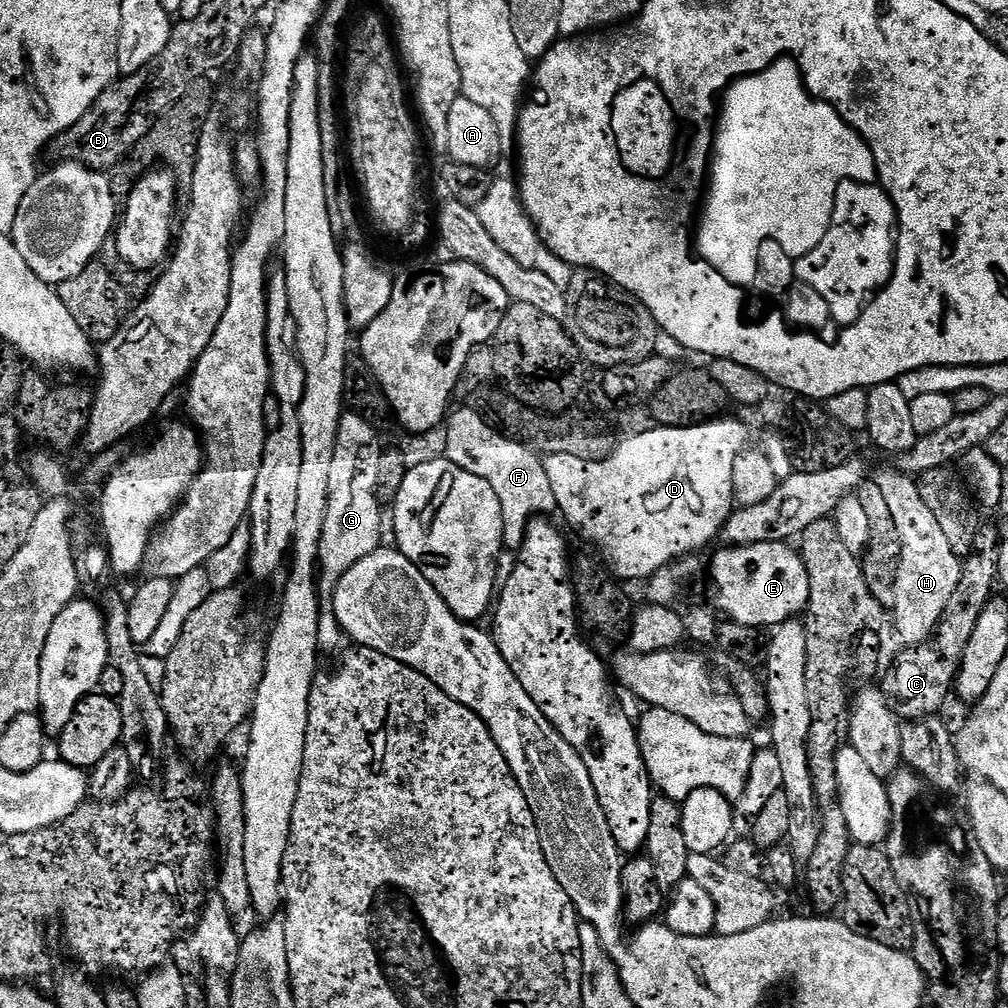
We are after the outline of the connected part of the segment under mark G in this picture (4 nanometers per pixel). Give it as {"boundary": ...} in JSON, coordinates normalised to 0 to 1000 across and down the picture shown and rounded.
{"boundary":[[[341,411],[337,414],[335,423],[335,435],[333,436],[333,445],[331,446],[331,459],[327,465],[327,496],[323,502],[323,518],[319,522],[319,538],[317,539],[317,558],[315,561],[315,586],[317,588],[317,616],[315,617],[315,641],[317,647],[329,647],[337,638],[342,638],[341,626],[337,623],[335,613],[331,609],[331,597],[329,590],[335,581],[337,574],[349,562],[359,558],[367,550],[371,550],[373,545],[378,543],[377,536],[377,507],[379,501],[377,495],[373,493],[373,483],[375,482],[375,458],[379,441],[373,434],[373,429],[368,420],[360,413],[352,411]]]}

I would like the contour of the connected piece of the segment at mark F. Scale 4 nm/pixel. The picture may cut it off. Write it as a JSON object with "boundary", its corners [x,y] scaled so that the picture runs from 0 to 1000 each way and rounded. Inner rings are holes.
{"boundary":[[[460,403],[449,408],[452,417],[446,412],[442,417],[442,425],[448,428],[448,438],[444,440],[442,452],[452,452],[457,460],[468,464],[466,470],[476,468],[474,474],[484,472],[490,490],[494,490],[494,498],[498,498],[498,518],[508,516],[508,520],[516,520],[516,528],[523,530],[524,521],[533,514],[543,513],[543,508],[553,507],[550,486],[546,482],[546,474],[542,474],[539,455],[509,437],[503,437],[497,429],[485,423],[467,404]],[[508,508],[516,508],[516,512],[508,512]]]}

